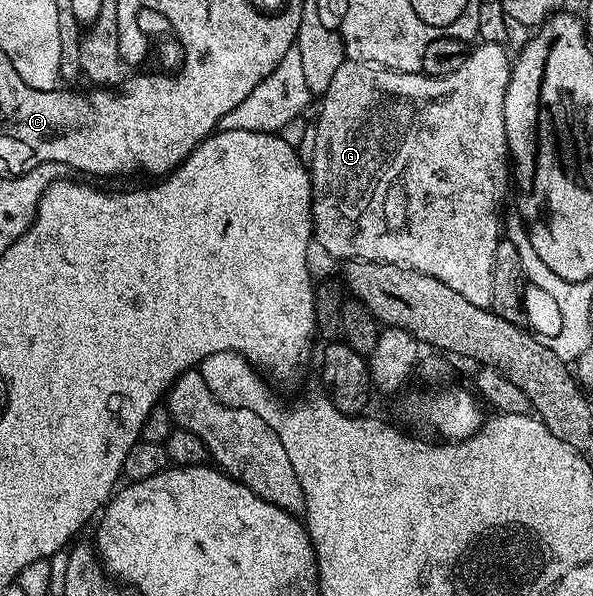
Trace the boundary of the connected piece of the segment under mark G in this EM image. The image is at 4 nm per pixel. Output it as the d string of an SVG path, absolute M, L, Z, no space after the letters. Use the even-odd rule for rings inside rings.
M504 44L500 45L481 45L477 50L470 52L465 58L463 67L446 77L430 77L424 72L419 73L396 73L390 69L379 69L371 65L358 65L357 62L346 60L344 65L335 71L327 91L320 98L321 110L317 113L317 134L313 137L313 165L311 161L311 180L313 183L313 236L316 244L321 244L333 257L341 257L342 262L347 261L378 261L388 265L402 265L405 269L414 269L423 275L431 275L439 279L439 283L447 283L451 291L459 291L463 299L475 303L481 309L488 309L491 303L491 275L493 274L493 264L495 263L495 247L503 233L503 221L499 214L502 212L501 200L505 197L505 188L511 185L511 158L509 156L509 144L505 134L505 120L503 119L503 99L507 91L509 82L509 70L511 68L511 57Z

